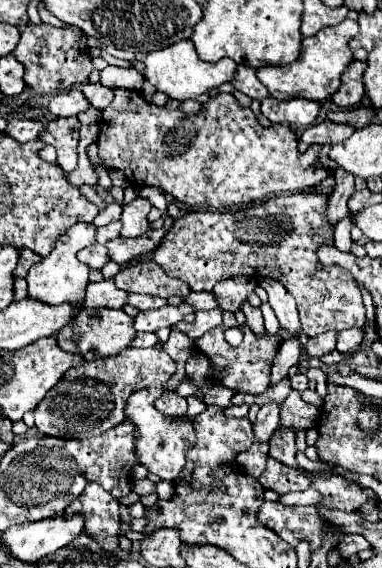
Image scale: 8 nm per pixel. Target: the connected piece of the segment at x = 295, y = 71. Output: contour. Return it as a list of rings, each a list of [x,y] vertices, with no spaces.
[[[344,20],[336,26],[322,28],[316,36],[304,38],[300,58],[286,68],[280,66],[262,66],[258,68],[258,80],[268,88],[270,96],[276,100],[292,100],[292,98],[306,98],[322,102],[330,98],[340,88],[340,76],[344,68],[352,62],[352,52],[348,42],[358,34],[356,20]]]

